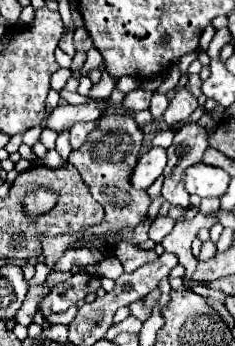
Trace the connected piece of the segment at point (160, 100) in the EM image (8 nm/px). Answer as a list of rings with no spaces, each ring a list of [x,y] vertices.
[[[153,94],[153,98],[151,98],[151,106],[149,106],[149,112],[153,114],[153,118],[163,118],[167,106],[169,106],[169,100],[167,100],[165,94]]]

